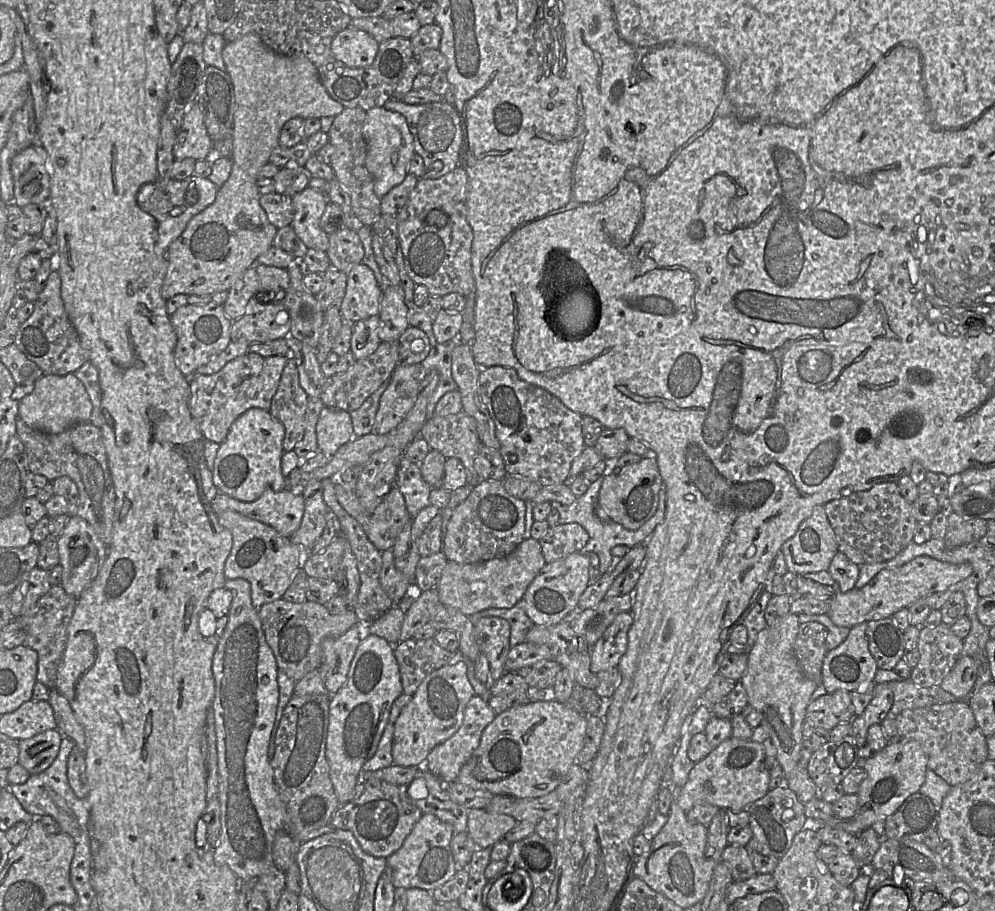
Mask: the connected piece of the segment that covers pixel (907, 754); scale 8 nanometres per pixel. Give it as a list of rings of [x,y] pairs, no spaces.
[[[902,739],[898,743],[889,743],[883,750],[865,760],[865,777],[858,791],[856,817],[865,828],[879,825],[896,812],[902,803],[918,792],[925,782],[928,758],[920,744],[915,740]]]

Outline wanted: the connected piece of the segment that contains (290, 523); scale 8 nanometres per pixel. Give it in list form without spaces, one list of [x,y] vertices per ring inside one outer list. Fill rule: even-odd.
[[[267,488],[255,501],[245,502],[225,493],[218,493],[210,502],[217,514],[233,510],[265,523],[280,535],[289,537],[300,526],[304,514],[304,498],[296,489],[275,492]]]

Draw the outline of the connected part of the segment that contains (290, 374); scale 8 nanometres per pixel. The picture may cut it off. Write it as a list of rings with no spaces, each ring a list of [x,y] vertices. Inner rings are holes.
[[[291,356],[287,358],[269,409],[269,413],[285,428],[284,452],[293,451],[296,444],[303,439],[308,406],[308,395],[300,385],[296,362]]]

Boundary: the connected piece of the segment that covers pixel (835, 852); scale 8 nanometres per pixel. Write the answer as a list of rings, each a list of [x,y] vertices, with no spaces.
[[[822,844],[817,850],[834,878],[844,886],[850,886],[863,871],[855,862],[851,853],[831,844]]]

